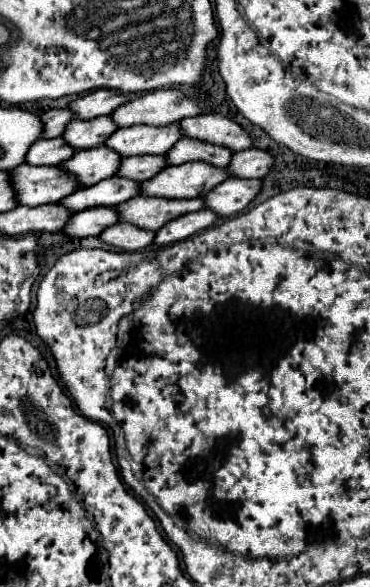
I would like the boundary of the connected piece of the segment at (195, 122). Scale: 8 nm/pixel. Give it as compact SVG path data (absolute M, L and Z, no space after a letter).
M199 114L193 118L183 118L179 126L185 138L225 146L233 152L241 152L253 146L253 140L237 122L219 114Z

